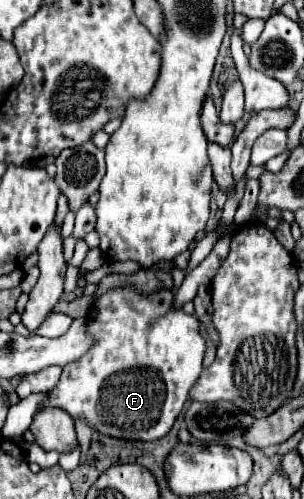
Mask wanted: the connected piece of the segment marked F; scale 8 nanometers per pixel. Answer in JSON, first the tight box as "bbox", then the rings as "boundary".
{"bbox":[38,287,206,443],"boundary":[[[118,287],[100,295],[88,313],[90,331],[98,335],[98,343],[94,343],[82,359],[64,367],[58,385],[50,389],[38,409],[60,407],[70,417],[90,423],[98,433],[130,443],[162,439],[180,415],[192,383],[200,377],[206,353],[206,343],[198,333],[198,319],[170,305],[170,297],[174,297],[174,293],[168,289],[142,295],[136,287]]]}

